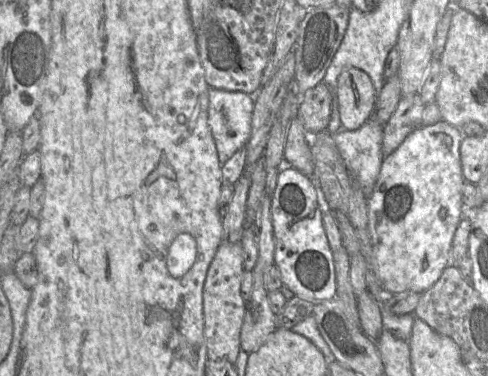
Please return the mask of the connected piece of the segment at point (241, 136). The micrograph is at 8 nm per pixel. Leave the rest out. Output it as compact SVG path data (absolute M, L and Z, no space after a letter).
M209 88L208 95L208 126L223 166L235 152L246 148L251 135L254 96L215 88Z

